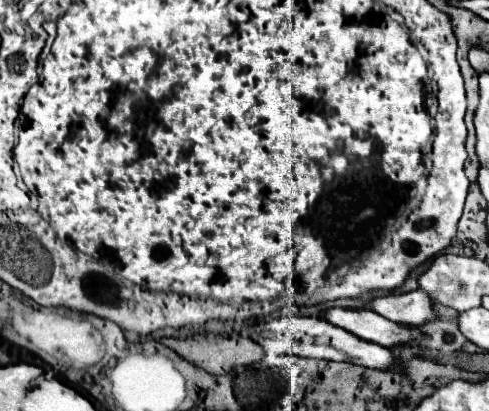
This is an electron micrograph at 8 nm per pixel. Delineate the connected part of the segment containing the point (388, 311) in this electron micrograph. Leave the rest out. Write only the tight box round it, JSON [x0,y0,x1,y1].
[367,290,435,326]

